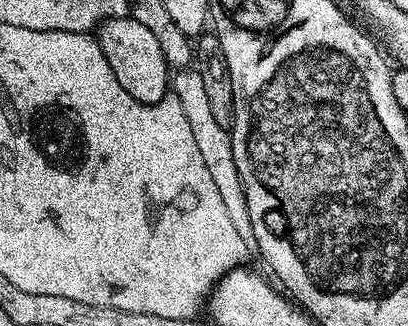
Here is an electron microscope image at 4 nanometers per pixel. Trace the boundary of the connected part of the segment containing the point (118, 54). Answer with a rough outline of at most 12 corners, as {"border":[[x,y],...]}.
{"border":[[135,16],[100,23],[118,84],[146,103],[170,86],[168,61]]}

